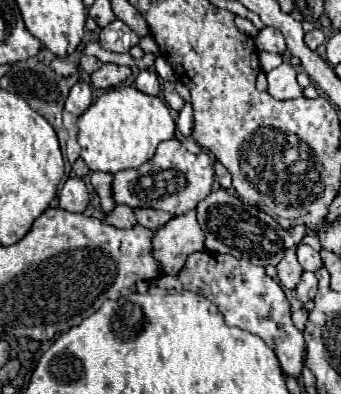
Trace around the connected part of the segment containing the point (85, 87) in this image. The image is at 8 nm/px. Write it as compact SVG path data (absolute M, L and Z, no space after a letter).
M84 82L74 84L70 90L70 96L66 100L66 110L78 118L90 104L92 104L90 84L84 84Z

